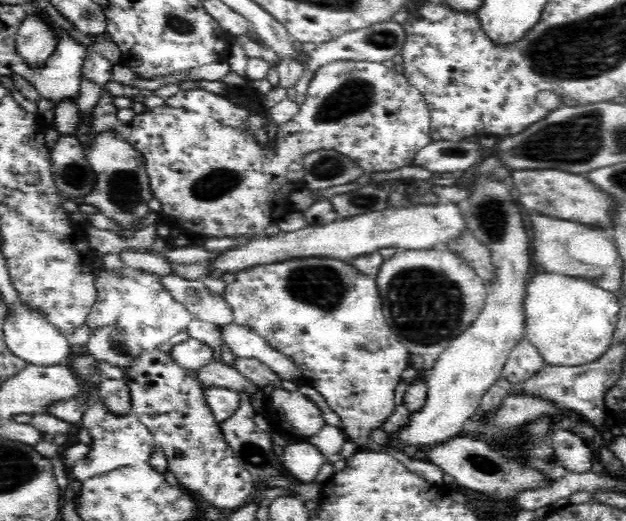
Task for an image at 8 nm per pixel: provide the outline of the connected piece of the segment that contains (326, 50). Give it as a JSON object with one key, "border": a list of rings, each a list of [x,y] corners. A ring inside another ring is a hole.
{"border":[[[391,20],[374,23],[370,27],[362,27],[362,29],[354,29],[354,31],[344,31],[336,39],[330,39],[326,43],[316,45],[316,49],[309,54],[308,61],[303,65],[308,71],[315,73],[323,65],[338,60],[366,60],[382,63],[400,54],[404,41],[405,33],[402,25]]]}

